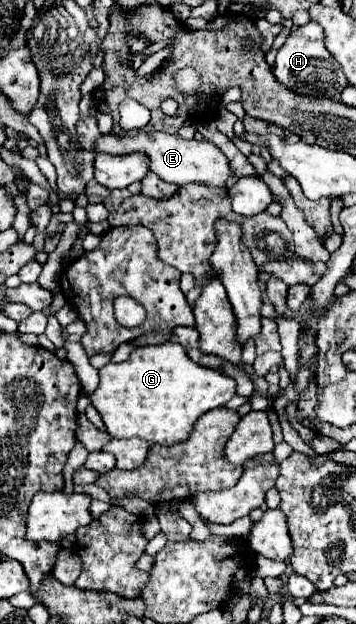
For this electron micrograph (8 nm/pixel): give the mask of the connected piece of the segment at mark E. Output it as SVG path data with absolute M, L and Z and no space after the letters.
M138 132L132 138L120 138L116 134L102 134L100 140L94 146L100 154L114 154L114 156L126 156L132 152L142 152L148 156L150 164L148 168L158 174L164 182L172 182L178 186L200 182L200 184L212 184L212 186L226 186L230 178L230 166L228 158L220 152L218 146L212 142L198 142L198 140L186 140L180 134L166 134L166 132Z

